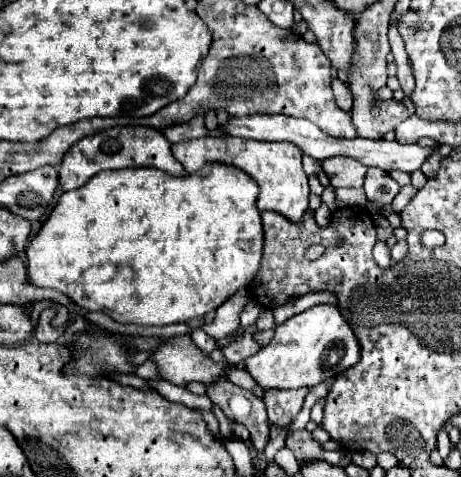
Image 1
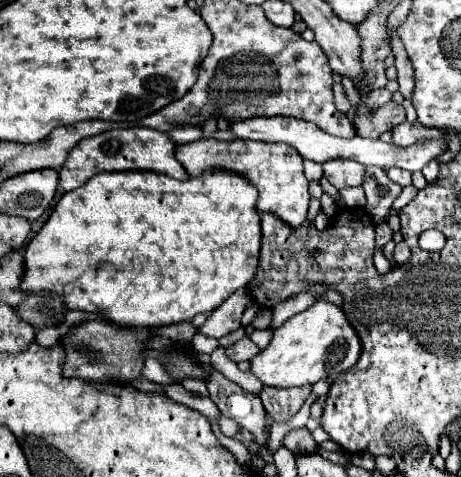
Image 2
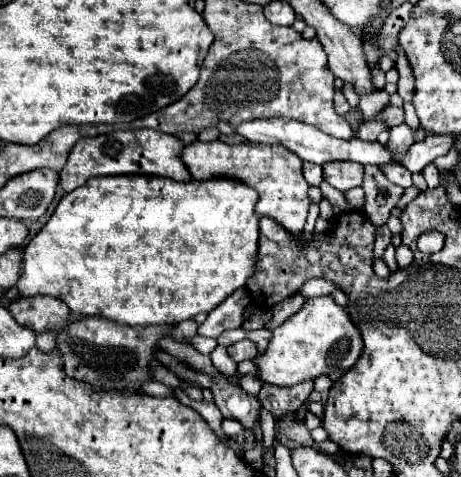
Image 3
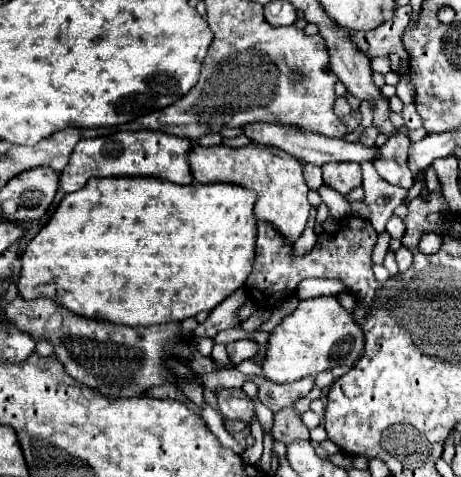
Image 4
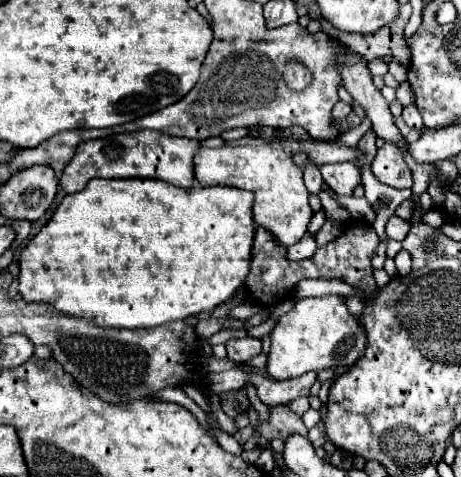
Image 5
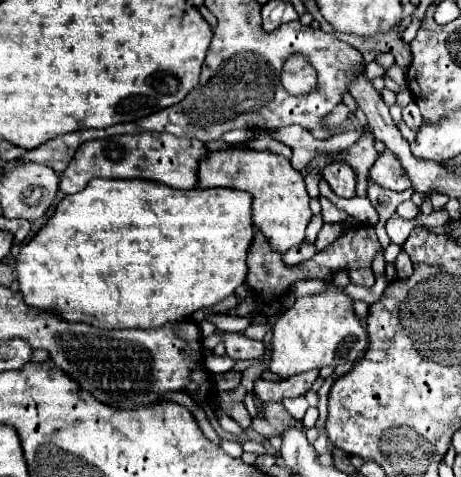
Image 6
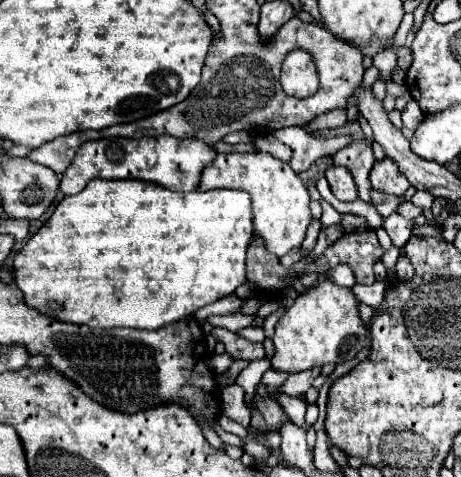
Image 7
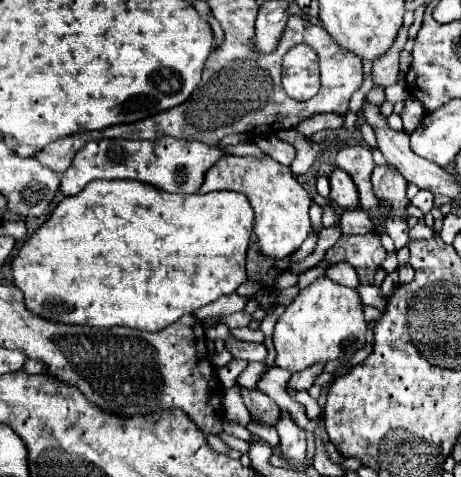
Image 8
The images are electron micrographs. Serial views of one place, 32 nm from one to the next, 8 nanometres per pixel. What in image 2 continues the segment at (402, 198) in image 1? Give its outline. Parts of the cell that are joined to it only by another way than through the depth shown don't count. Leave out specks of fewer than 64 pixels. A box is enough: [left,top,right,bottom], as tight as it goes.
[392,186,418,210]

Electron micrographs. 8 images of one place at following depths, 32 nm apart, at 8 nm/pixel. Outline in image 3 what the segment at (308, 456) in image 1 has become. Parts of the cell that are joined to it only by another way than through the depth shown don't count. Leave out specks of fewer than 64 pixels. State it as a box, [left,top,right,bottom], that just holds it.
[276,412,314,448]

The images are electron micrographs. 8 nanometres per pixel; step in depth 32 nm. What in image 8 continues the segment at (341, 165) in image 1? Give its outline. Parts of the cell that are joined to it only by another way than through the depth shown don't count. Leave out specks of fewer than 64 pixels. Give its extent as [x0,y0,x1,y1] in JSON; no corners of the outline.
[330,168,360,210]

